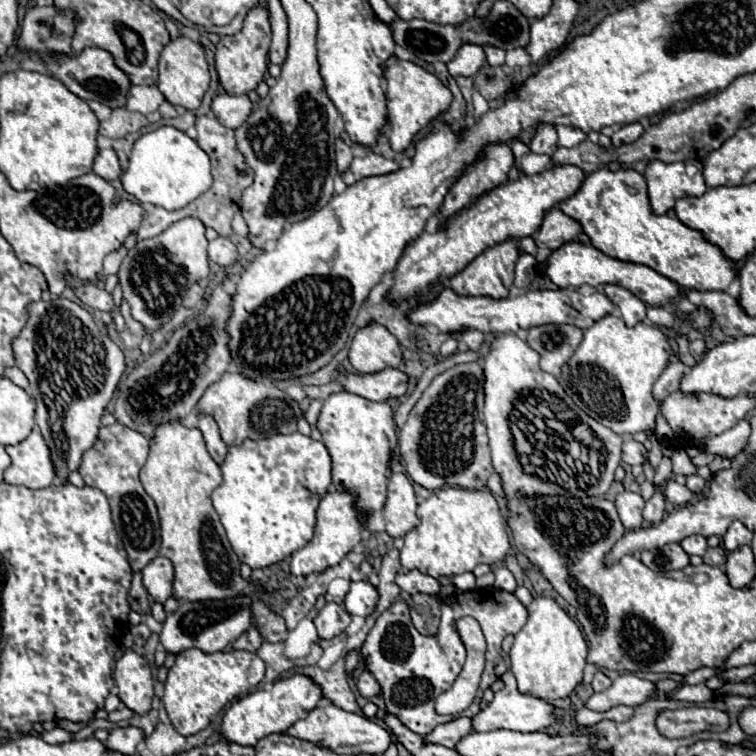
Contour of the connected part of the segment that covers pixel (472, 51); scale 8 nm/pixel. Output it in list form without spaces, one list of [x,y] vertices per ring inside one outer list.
[[[463,44],[463,48],[459,48],[459,52],[455,54],[455,58],[447,64],[449,74],[455,76],[467,76],[467,78],[475,78],[475,74],[479,72],[479,68],[485,62],[485,52],[483,46],[479,44]]]

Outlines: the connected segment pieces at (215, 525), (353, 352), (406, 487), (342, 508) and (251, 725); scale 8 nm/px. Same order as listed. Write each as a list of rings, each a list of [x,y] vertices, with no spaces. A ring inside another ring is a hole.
[[[181,422],[159,426],[149,458],[141,468],[141,484],[155,500],[161,518],[161,550],[175,566],[173,598],[185,602],[227,600],[231,596],[253,596],[257,588],[241,576],[241,562],[225,536],[219,516],[211,504],[211,492],[221,484],[221,468],[209,456],[203,436]]]
[[[379,324],[361,328],[349,348],[349,362],[359,374],[375,374],[383,368],[397,368],[401,360],[403,352],[399,342]]]
[[[391,474],[387,488],[387,504],[383,508],[387,534],[393,538],[405,536],[419,526],[417,496],[411,480],[405,474]]]
[[[329,490],[317,508],[317,526],[315,526],[315,536],[309,544],[305,544],[301,550],[291,554],[291,564],[289,570],[293,576],[307,576],[315,572],[323,572],[325,568],[331,568],[339,564],[345,554],[361,540],[363,524],[359,520],[359,512],[355,510],[355,494],[351,492],[339,492],[339,490]]]
[[[293,674],[291,678],[281,678],[271,688],[251,692],[241,700],[237,700],[223,716],[221,734],[229,742],[235,742],[241,746],[255,746],[261,738],[273,732],[287,732],[291,724],[307,716],[321,702],[321,696],[323,694],[319,684],[315,684],[309,676]]]

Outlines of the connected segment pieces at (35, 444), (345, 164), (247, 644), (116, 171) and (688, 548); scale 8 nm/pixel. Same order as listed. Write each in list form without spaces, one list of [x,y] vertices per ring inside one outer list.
[[[37,426],[23,442],[15,446],[5,446],[5,452],[11,456],[11,466],[5,470],[7,484],[25,486],[31,490],[47,488],[53,484],[53,462]]]
[[[339,138],[339,140],[335,142],[335,152],[337,152],[337,168],[339,168],[339,174],[343,174],[343,172],[349,168],[351,160],[353,160],[353,148],[347,146],[347,144]]]
[[[251,626],[247,632],[243,632],[243,634],[233,642],[233,648],[235,648],[235,650],[249,650],[249,652],[255,652],[261,644],[263,644],[263,638],[261,638],[259,630],[257,630],[255,626]]]
[[[99,150],[97,160],[93,164],[93,172],[105,180],[117,180],[121,176],[117,154],[113,150]]]
[[[689,536],[689,538],[685,538],[681,542],[681,546],[683,546],[683,550],[687,554],[699,554],[699,556],[703,556],[705,550],[707,550],[707,540],[703,536]]]

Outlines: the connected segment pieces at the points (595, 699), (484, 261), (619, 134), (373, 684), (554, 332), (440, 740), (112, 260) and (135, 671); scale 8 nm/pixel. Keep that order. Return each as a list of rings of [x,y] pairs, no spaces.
[[[621,674],[607,690],[593,694],[587,700],[587,708],[605,712],[613,706],[625,704],[625,706],[639,706],[645,700],[649,700],[655,692],[655,682],[637,678],[635,674]]]
[[[517,240],[499,242],[481,252],[463,272],[451,278],[451,288],[461,296],[507,298],[519,258]]]
[[[627,124],[627,126],[623,126],[621,130],[617,130],[611,136],[611,142],[617,148],[619,144],[631,144],[631,142],[635,142],[641,134],[643,134],[643,128],[639,124]]]
[[[367,670],[361,672],[361,676],[359,676],[359,680],[357,680],[357,688],[359,688],[359,694],[361,694],[363,698],[373,698],[373,696],[377,696],[377,694],[381,692],[377,680],[375,680],[375,678],[371,676],[371,672],[367,672]]]
[[[545,324],[527,332],[527,344],[539,352],[541,368],[559,378],[563,364],[583,340],[583,330],[571,324]]]
[[[455,718],[447,724],[441,724],[437,726],[431,734],[425,736],[427,742],[433,742],[433,744],[441,744],[441,746],[447,746],[447,748],[455,748],[457,742],[471,734],[473,728],[471,728],[471,718]]]
[[[119,246],[115,252],[111,252],[107,258],[105,258],[105,264],[103,264],[103,278],[97,282],[97,286],[105,288],[105,276],[107,274],[117,274],[119,272],[119,266],[123,262],[123,258],[127,256],[127,248]]]
[[[127,650],[117,662],[113,672],[115,684],[119,688],[121,702],[137,714],[147,714],[153,704],[153,676],[149,662],[133,652]]]

